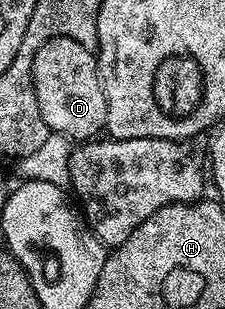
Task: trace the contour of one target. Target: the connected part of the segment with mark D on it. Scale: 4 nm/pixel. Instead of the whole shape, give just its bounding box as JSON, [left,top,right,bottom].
[33,38,107,140]

